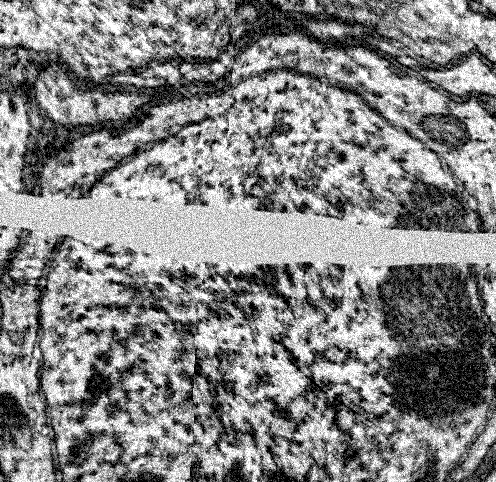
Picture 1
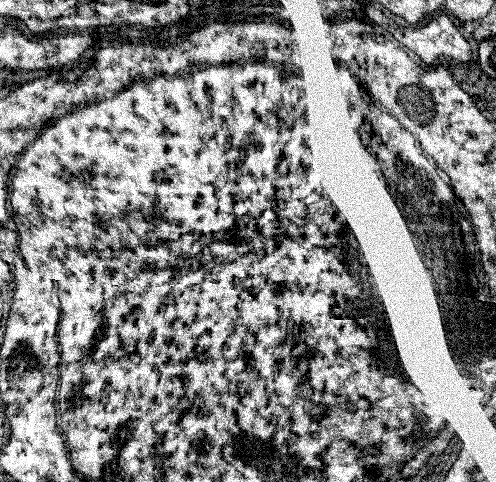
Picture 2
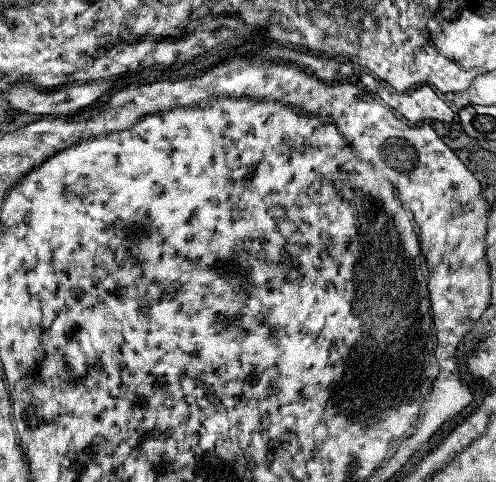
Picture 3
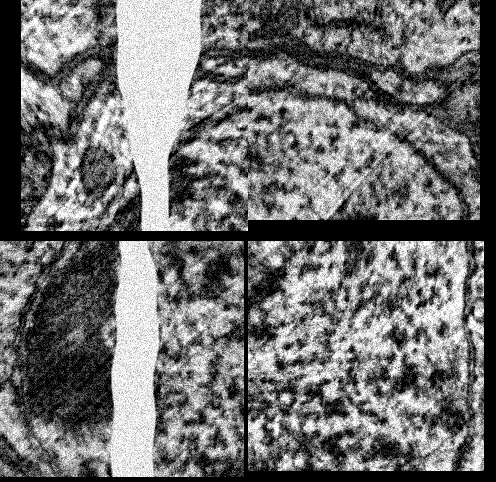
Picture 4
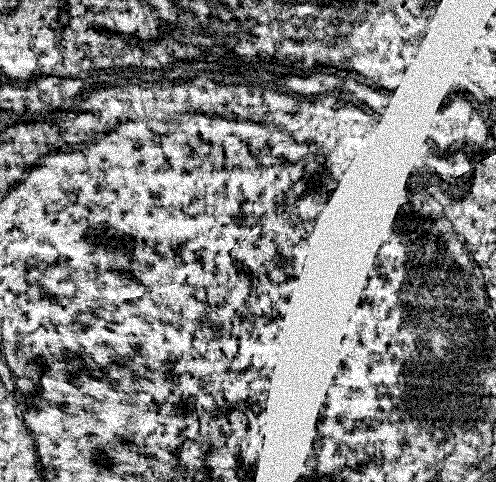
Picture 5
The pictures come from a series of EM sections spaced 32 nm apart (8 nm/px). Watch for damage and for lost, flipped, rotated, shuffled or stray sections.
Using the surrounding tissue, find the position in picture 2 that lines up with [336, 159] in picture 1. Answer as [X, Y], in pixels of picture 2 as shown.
[303, 176]

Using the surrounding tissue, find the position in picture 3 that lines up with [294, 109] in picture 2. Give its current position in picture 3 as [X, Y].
[306, 142]

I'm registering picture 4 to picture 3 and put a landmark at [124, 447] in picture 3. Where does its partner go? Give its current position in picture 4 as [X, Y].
[352, 452]

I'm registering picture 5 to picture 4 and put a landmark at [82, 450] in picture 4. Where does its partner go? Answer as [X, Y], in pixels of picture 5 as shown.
[440, 457]

